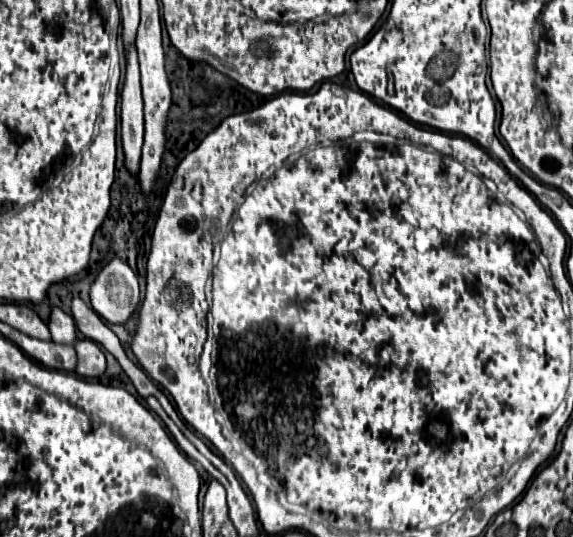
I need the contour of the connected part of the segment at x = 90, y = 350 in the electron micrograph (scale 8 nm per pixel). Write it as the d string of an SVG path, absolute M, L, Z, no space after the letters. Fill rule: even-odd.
M79 339L75 343L77 351L77 367L75 373L81 377L99 377L105 371L105 355L99 345L91 339Z

